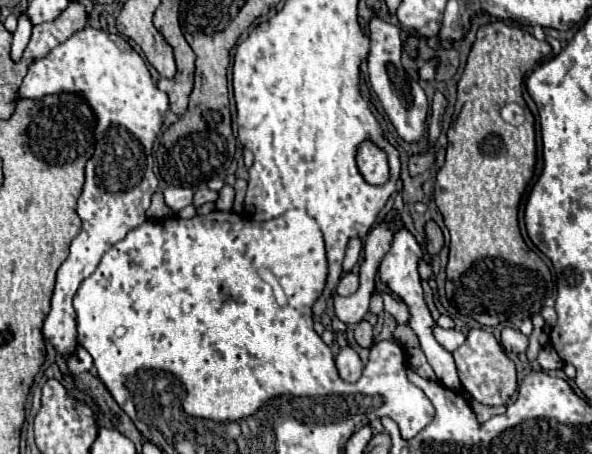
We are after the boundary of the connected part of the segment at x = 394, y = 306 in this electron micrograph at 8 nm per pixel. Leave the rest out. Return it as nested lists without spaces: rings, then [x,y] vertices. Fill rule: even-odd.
[[[383,293],[383,299],[385,299],[385,311],[391,313],[397,323],[407,325],[409,319],[411,319],[409,307],[407,307],[403,301],[399,301],[399,299],[395,299],[393,295],[389,295],[389,293]]]

